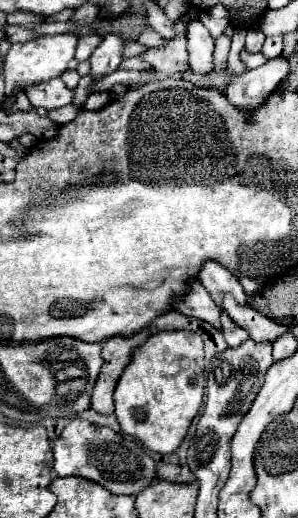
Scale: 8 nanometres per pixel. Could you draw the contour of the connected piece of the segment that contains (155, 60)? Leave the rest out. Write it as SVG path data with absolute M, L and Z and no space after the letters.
M183 18L175 20L173 28L175 28L173 38L163 38L161 46L147 48L143 54L139 54L141 60L169 76L183 74L189 68L185 20Z

